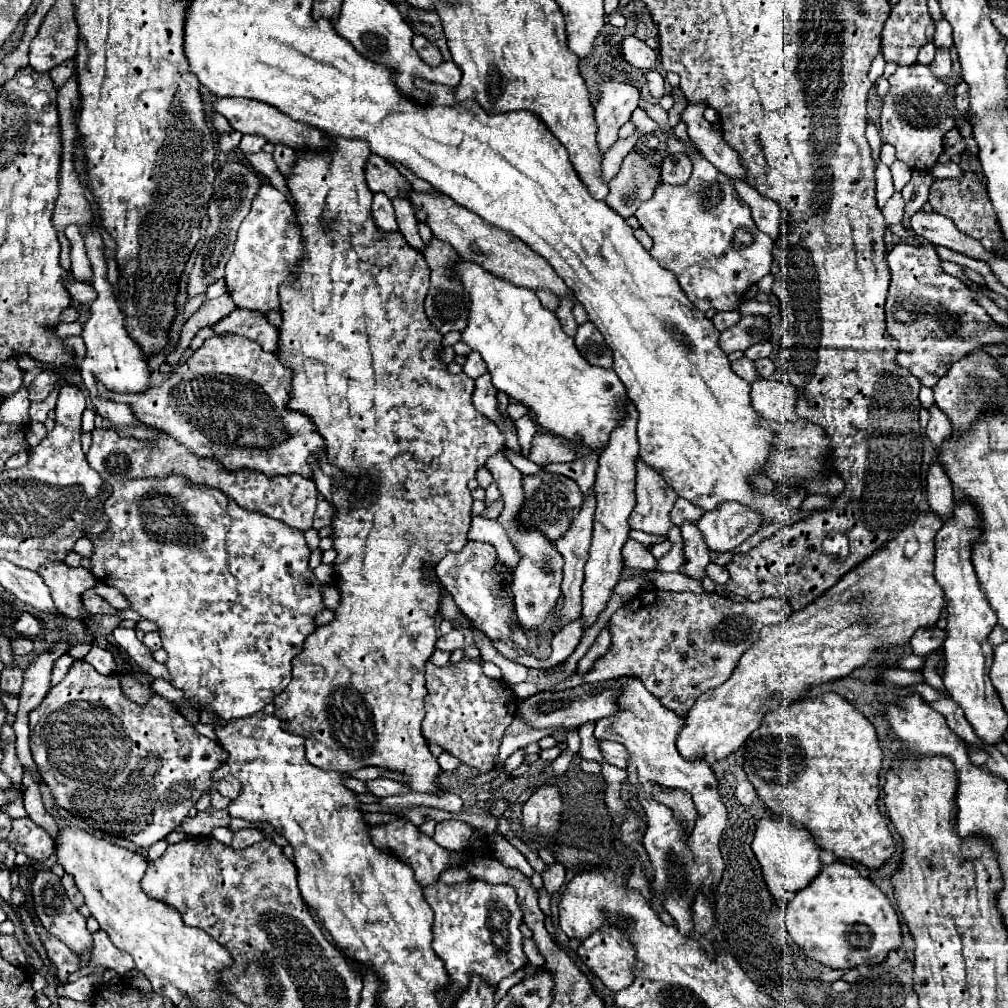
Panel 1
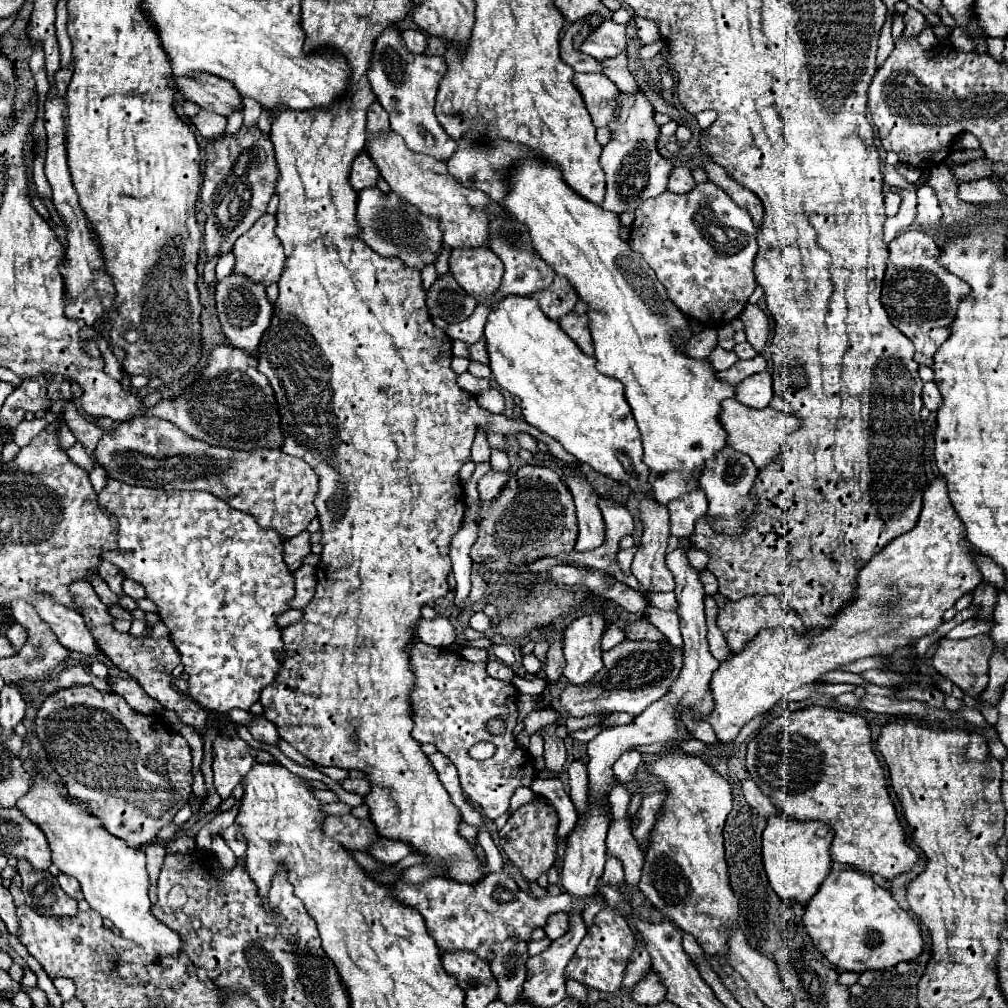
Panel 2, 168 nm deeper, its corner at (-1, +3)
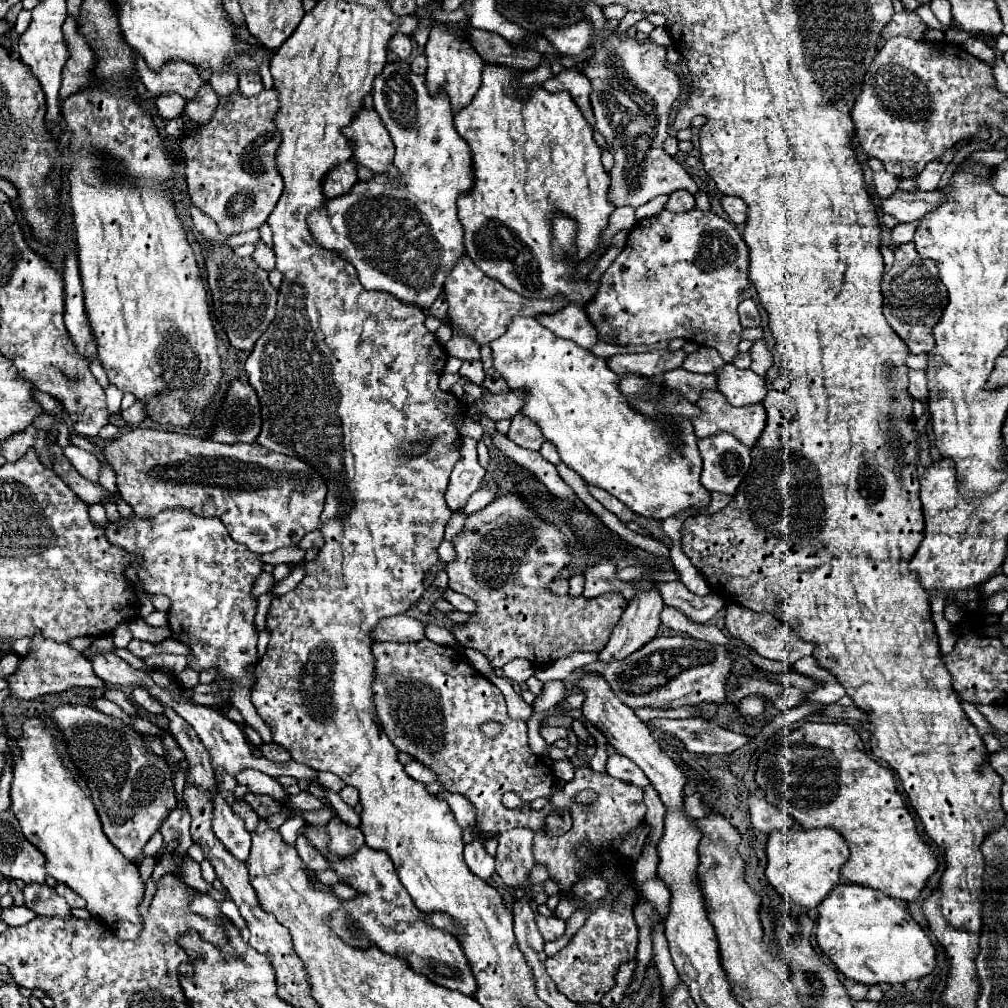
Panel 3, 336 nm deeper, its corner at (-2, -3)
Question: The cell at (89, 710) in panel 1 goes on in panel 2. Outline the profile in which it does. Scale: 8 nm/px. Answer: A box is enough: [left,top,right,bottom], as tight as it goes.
[34,685,192,849]

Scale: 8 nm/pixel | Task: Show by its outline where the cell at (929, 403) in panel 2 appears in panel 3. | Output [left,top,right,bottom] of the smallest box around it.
[909,371,927,399]

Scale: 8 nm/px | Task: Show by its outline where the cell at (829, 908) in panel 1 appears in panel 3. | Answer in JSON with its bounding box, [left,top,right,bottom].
[817,883,935,985]

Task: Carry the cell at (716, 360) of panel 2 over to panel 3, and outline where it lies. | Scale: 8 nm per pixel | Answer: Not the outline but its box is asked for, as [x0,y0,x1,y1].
[683,347,725,373]

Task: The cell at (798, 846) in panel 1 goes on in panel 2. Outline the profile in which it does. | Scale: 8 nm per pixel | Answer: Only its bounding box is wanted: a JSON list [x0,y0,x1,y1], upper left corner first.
[762,815,834,903]

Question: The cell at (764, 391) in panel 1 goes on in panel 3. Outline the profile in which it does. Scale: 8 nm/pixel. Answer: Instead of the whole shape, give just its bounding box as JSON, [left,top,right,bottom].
[715,363,767,407]

